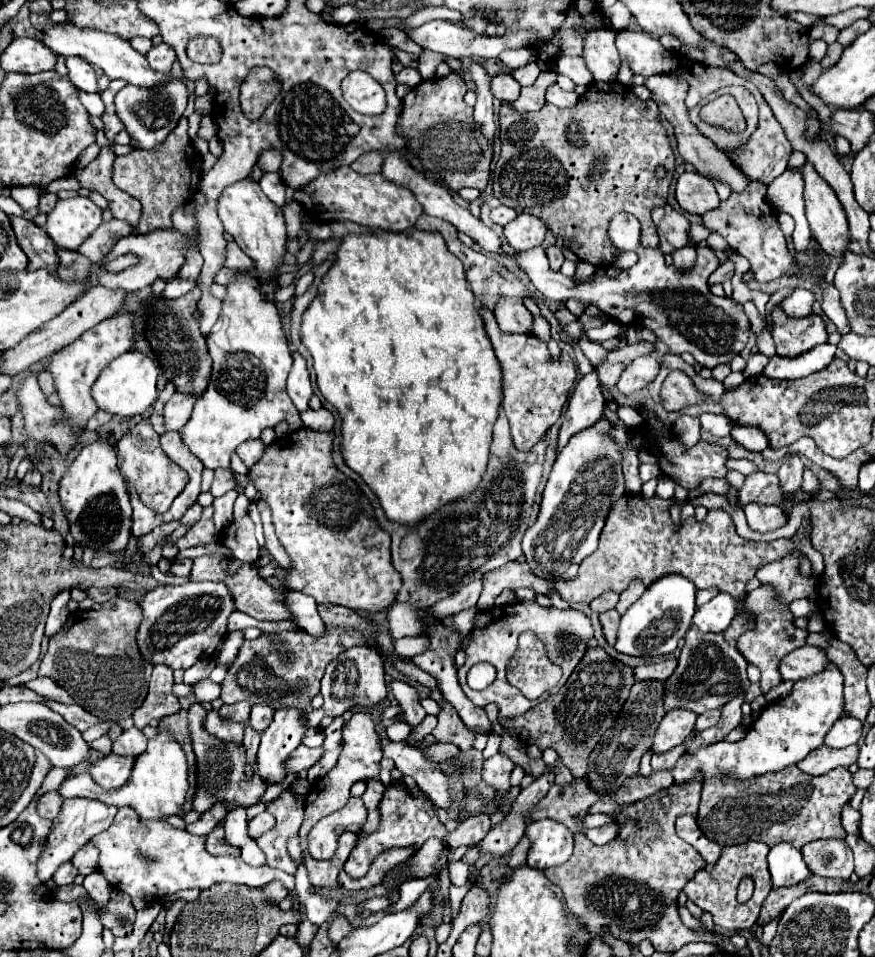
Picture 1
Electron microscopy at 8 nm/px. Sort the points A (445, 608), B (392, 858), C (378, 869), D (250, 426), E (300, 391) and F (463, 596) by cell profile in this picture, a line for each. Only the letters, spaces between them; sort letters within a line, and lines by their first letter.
A F
B C
D
E

